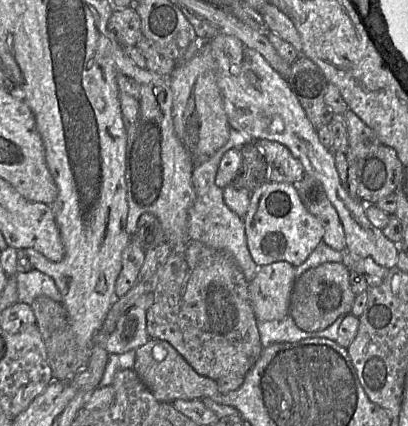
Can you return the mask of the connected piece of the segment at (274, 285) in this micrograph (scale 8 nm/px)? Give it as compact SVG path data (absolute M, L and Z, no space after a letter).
M281 261L258 267L249 294L258 321L281 321L289 314L295 267Z

